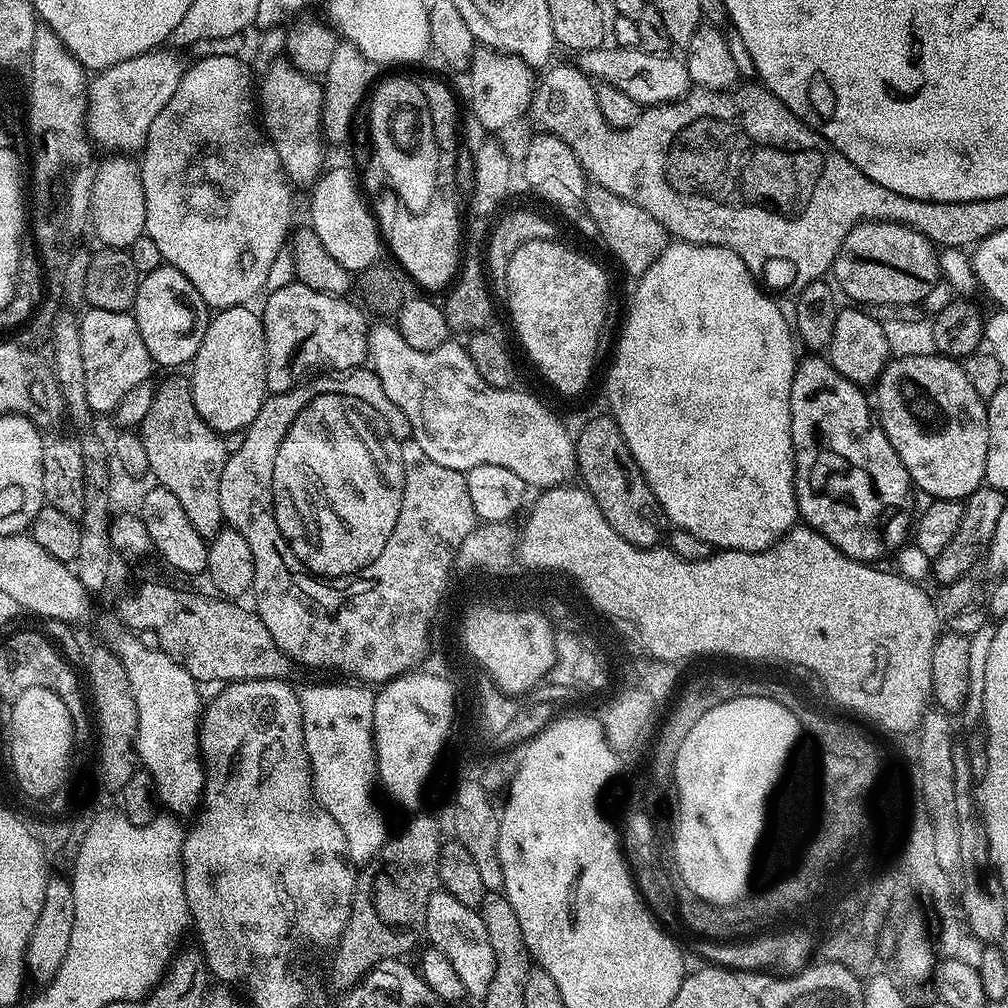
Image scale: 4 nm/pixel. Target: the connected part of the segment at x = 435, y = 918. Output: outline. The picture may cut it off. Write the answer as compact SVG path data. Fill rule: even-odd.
M443 890L433 891L426 906L426 922L424 923L426 940L429 945L435 946L439 952L446 954L456 971L462 977L462 986L466 986L466 997L483 1001L486 990L490 990L490 978L494 978L494 949L490 947L490 937L486 934L486 926L482 922L479 911L470 906L462 906L458 898Z

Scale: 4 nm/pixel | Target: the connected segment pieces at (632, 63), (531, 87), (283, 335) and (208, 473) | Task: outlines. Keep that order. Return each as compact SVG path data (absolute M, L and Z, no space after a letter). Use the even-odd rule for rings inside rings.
M605 46L591 48L575 53L574 64L589 81L608 84L611 88L622 90L622 94L630 94L634 102L641 106L653 104L671 104L680 100L690 90L690 81L685 61L678 55L646 52L637 46L634 48L617 48Z
M487 46L477 47L472 53L472 64L466 73L468 79L468 100L472 103L472 112L476 120L484 128L489 128L489 133L496 134L499 128L508 128L520 115L531 109L532 98L538 87L537 77L534 75L533 65L527 64L522 58L512 56L508 52L497 52L494 48Z
M295 282L282 286L282 290L267 293L266 299L268 301L264 304L262 319L264 321L264 355L268 358L267 391L269 393L287 392L293 387L295 380L292 379L299 374L300 368L308 368L311 364L329 364L332 368L344 368L340 370L356 370L363 365L360 364L363 360L365 363L369 359L369 317L355 303L352 305L351 299L322 294L318 290L310 290L310 286Z
M168 374L164 381L155 385L150 402L150 410L142 418L138 429L138 439L145 448L148 470L159 487L170 490L178 498L186 518L194 525L194 530L205 538L220 532L225 523L220 505L220 483L222 470L229 458L224 436L215 432L198 414L192 397L189 377Z

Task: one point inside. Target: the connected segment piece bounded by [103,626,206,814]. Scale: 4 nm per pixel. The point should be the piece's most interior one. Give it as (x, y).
(167, 742)

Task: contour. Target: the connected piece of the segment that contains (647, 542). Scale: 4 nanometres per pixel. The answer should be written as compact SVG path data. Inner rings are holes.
M603 415L586 421L584 429L575 433L577 473L582 476L583 485L598 502L599 509L616 534L636 548L657 547L664 536L664 515L660 504L634 462L626 438L622 438L622 430L611 415Z

